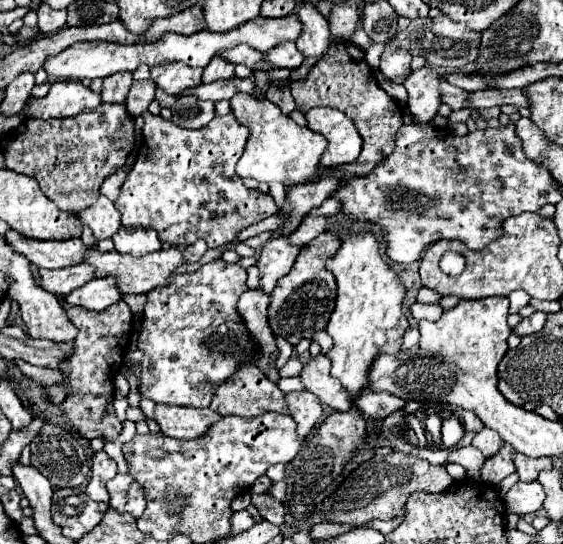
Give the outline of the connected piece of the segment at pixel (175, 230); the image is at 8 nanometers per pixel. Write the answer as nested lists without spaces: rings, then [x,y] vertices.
[[[149,111],[143,113],[143,119],[143,145],[115,201],[125,227],[155,229],[159,239],[171,245],[203,239],[209,249],[215,249],[233,241],[249,225],[277,213],[273,197],[249,191],[235,171],[249,129],[231,111],[197,131],[177,127]]]

